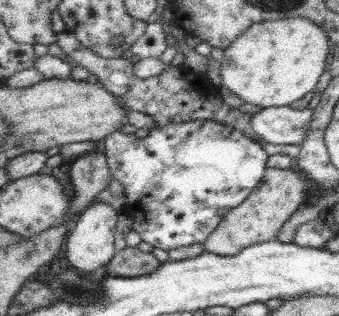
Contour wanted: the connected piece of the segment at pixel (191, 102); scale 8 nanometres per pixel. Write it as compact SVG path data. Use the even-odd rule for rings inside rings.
M62 31L57 34L56 44L65 53L65 58L77 65L83 66L90 74L98 77L106 90L120 99L120 105L126 105L128 110L140 111L154 117L157 126L190 122L190 120L214 120L224 126L232 126L240 130L244 136L258 142L262 138L250 126L252 114L244 113L225 103L218 93L218 89L204 73L193 73L185 66L170 64L159 76L139 78L134 75L134 64L129 59L104 58L76 39L76 35Z

